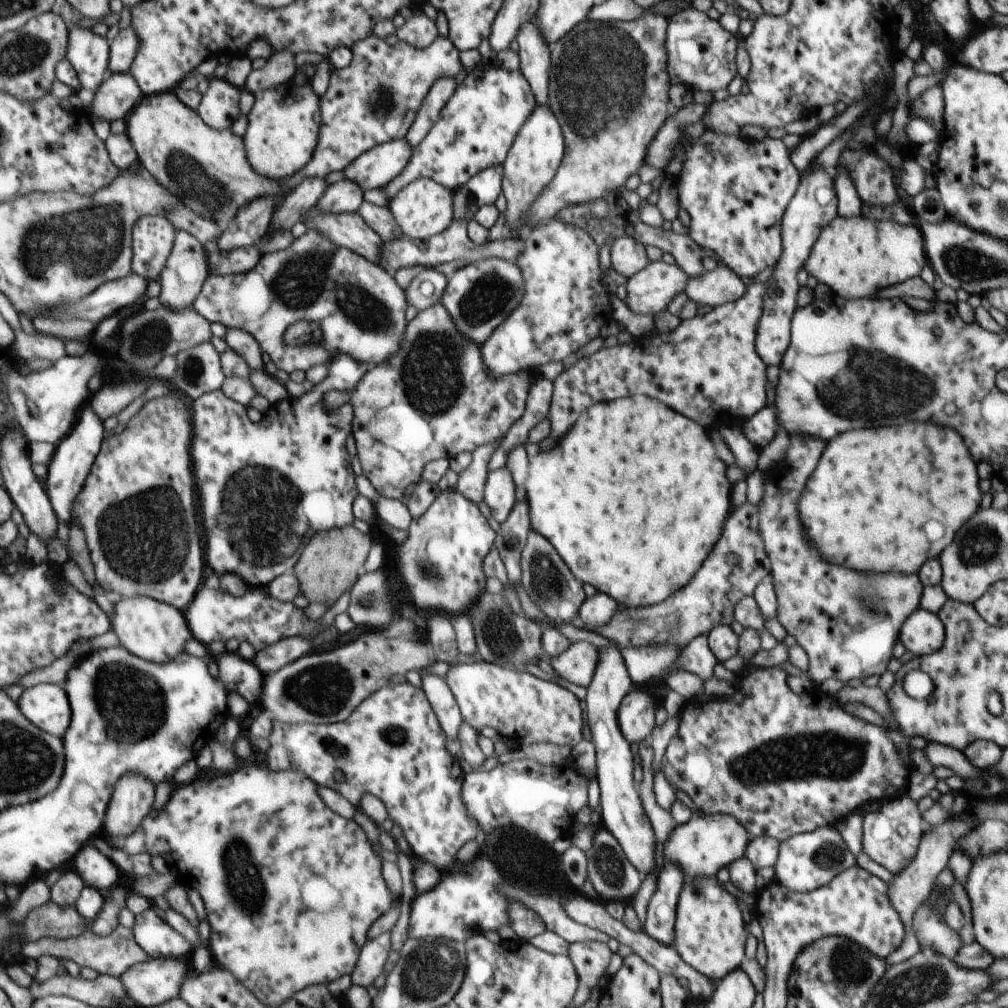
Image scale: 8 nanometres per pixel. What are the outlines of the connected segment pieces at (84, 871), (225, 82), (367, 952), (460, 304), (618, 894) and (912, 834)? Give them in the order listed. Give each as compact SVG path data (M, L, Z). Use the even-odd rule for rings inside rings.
M88 846L84 848L76 860L76 870L82 874L82 878L86 880L86 884L96 886L98 888L115 889L122 876L118 866L112 862L112 858L108 860L98 848Z
M212 76L199 113L216 130L231 129L242 114L243 91L227 78Z
M388 932L365 942L357 969L352 975L353 985L358 984L358 986L367 988L380 982L393 946L392 938L391 932Z
M487 258L457 269L448 280L441 303L450 314L454 314L454 318L458 318L462 334L470 334L470 338L474 338L474 342L481 347L502 321L522 304L525 294L524 278L515 263L501 258Z
M606 828L596 832L594 844L590 850L585 850L586 864L588 864L587 876L594 886L597 894L603 899L603 902L612 902L612 900L628 900L632 898L642 884L643 876L630 864L628 857L624 854L620 843L610 834Z
M907 794L899 799L885 801L878 812L863 815L863 852L892 874L900 874L904 868L910 866L914 856L918 853L923 831L924 821L918 809L918 802L908 797Z

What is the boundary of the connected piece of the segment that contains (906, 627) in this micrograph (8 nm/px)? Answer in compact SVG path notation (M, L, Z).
M918 609L902 626L901 643L915 657L932 654L945 644L945 625L937 614Z

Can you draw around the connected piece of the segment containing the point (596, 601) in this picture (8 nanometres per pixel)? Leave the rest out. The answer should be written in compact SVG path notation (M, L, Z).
M606 594L588 597L578 613L577 624L581 623L587 630L594 631L594 628L600 628L612 620L616 606L618 604Z

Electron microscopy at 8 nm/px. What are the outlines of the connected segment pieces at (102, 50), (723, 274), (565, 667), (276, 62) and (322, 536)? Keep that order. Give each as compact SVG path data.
M74 24L71 29L69 59L76 66L84 88L96 93L110 74L112 46L92 28Z
M718 265L698 278L689 278L684 292L698 306L714 308L742 298L746 289L747 286L733 270Z
M574 642L568 650L548 659L557 676L588 688L596 676L600 651L588 642Z
M290 50L273 53L263 69L254 69L250 73L246 89L257 97L266 90L288 84L295 79L298 71L294 52Z
M356 525L316 534L298 564L298 580L302 580L304 592L312 600L310 605L318 602L330 604L331 607L342 598L346 590L352 590L372 548L370 537L368 534L362 534Z

